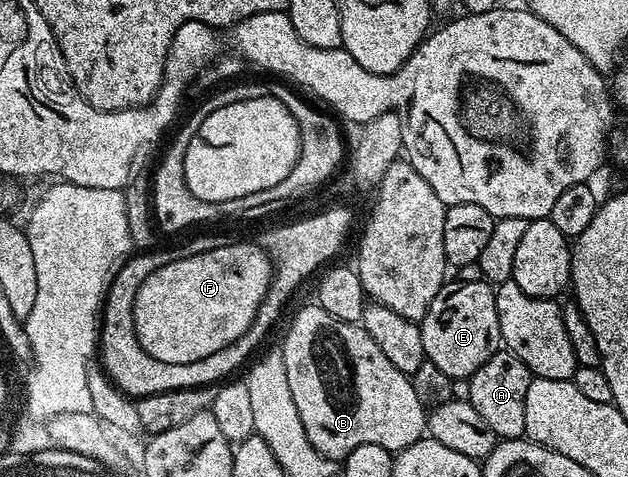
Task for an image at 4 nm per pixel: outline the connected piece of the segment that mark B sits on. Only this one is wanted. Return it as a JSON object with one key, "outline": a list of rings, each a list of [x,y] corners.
{"outline":[[[317,304],[303,306],[296,312],[281,349],[285,356],[285,373],[289,375],[289,393],[293,396],[293,404],[297,404],[305,436],[319,454],[332,460],[342,460],[353,452],[353,448],[361,448],[361,444],[381,444],[381,448],[398,452],[424,437],[428,411],[421,400],[417,400],[410,377],[402,374],[385,357],[385,352],[373,344],[362,325],[337,320]]]}

